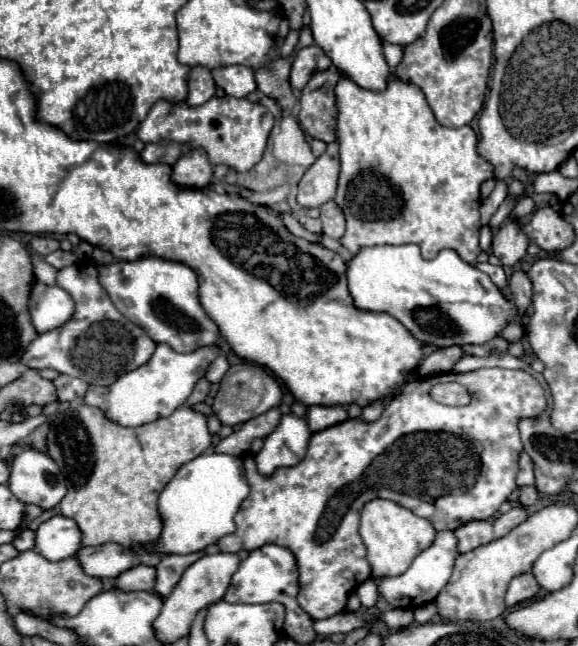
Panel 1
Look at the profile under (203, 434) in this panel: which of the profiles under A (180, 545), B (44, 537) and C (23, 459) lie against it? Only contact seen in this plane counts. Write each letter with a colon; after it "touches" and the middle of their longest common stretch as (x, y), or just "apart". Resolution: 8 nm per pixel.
A: touches (164, 488)
B: touches (75, 522)
C: touches (63, 476)

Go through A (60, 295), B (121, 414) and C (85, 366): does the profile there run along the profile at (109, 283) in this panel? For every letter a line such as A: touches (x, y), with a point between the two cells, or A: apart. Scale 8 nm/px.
A: apart
B: touches (187, 351)
C: touches (118, 309)

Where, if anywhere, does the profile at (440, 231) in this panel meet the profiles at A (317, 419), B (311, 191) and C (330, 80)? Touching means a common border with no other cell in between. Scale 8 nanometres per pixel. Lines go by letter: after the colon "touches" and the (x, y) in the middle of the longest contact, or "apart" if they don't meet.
A: apart
B: touches (339, 168)
C: touches (336, 107)

